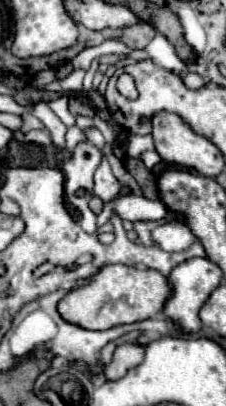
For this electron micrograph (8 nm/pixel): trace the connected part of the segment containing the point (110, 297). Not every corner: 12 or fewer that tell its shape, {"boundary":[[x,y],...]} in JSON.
{"boundary":[[101,267],[57,311],[89,331],[157,317],[171,295],[155,269]]}

